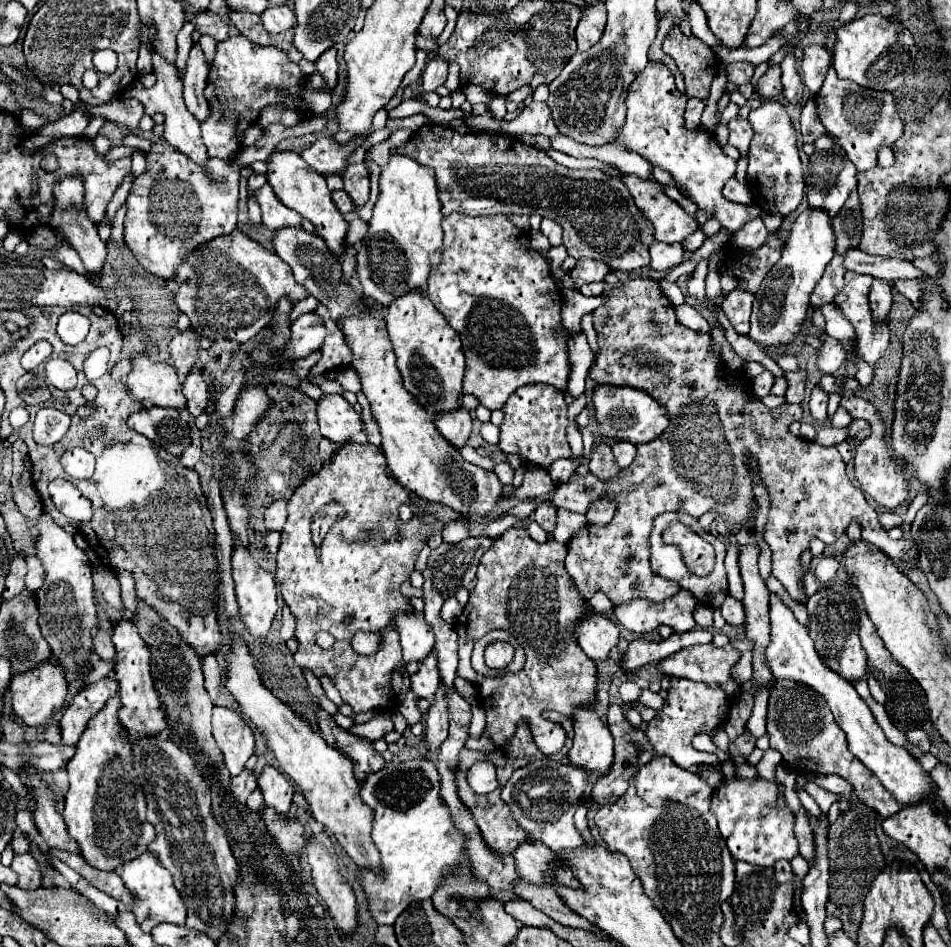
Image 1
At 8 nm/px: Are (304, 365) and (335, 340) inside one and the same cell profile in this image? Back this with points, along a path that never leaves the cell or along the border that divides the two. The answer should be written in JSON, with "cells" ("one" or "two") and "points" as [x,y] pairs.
{"cells":"two","points":[[309,375],[310,369],[315,364],[317,364],[318,361],[320,361],[320,359],[322,358],[321,350]]}

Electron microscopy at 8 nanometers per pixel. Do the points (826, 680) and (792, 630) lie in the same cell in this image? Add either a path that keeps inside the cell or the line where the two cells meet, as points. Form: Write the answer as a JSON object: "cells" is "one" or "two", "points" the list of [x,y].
{"cells":"one","points":[[799,661]]}

